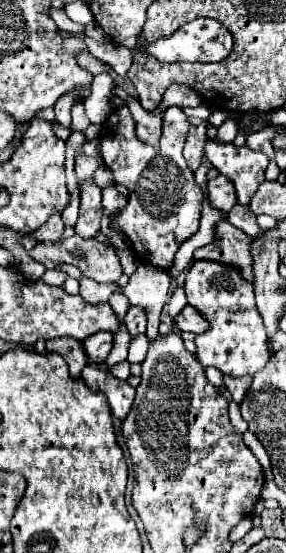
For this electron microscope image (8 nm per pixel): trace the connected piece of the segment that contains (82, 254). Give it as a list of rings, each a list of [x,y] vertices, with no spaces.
[[[72,235],[64,241],[56,241],[50,245],[46,253],[30,253],[28,255],[46,265],[46,269],[56,269],[62,263],[70,263],[82,271],[84,277],[96,279],[96,281],[118,281],[122,275],[122,265],[114,249],[106,247],[104,243],[98,243],[96,239],[82,239],[78,235]]]

